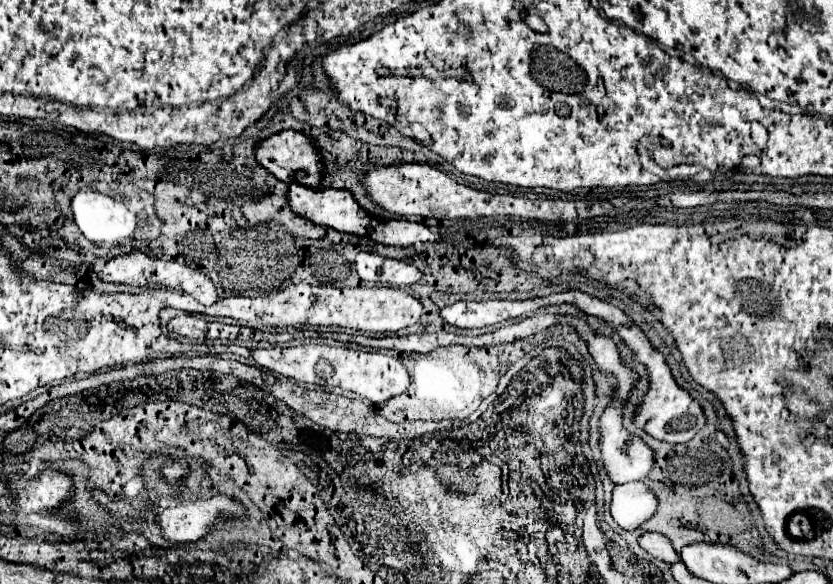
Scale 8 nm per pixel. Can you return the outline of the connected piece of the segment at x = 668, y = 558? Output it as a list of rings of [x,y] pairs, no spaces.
[[[646,532],[640,536],[640,546],[650,552],[654,558],[658,560],[664,560],[668,564],[674,564],[680,560],[680,552],[674,550],[672,542],[664,536],[664,534],[658,534],[658,532]]]

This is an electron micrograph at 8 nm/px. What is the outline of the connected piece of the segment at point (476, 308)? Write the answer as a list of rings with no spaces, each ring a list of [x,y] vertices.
[[[460,300],[440,310],[440,316],[458,328],[484,328],[510,318],[518,318],[534,308],[540,308],[540,300],[484,300],[468,302]]]

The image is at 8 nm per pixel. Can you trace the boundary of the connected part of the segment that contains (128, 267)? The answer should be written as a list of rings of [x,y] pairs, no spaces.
[[[132,250],[130,254],[122,254],[122,256],[116,256],[116,258],[108,260],[106,270],[102,270],[102,280],[126,282],[126,284],[136,284],[136,286],[150,286],[150,282],[152,282],[158,288],[164,286],[164,288],[184,290],[184,292],[192,294],[204,306],[212,306],[218,300],[216,284],[202,270],[186,266],[186,264],[178,264],[178,262],[166,262],[166,260],[156,258],[156,256],[146,254],[142,250]]]

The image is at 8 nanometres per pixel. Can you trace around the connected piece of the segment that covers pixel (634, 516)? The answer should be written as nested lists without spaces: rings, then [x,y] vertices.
[[[628,482],[612,492],[610,514],[622,530],[636,530],[658,510],[658,496],[644,482]]]

